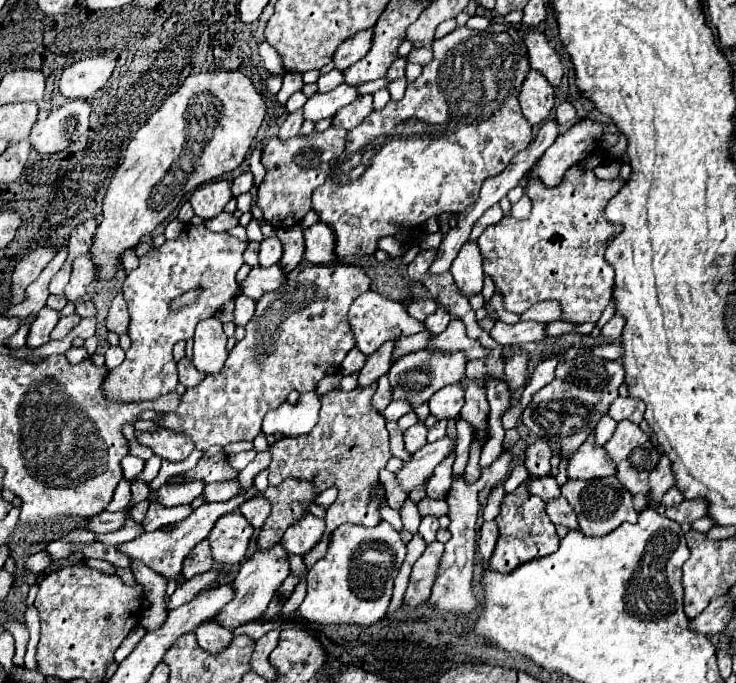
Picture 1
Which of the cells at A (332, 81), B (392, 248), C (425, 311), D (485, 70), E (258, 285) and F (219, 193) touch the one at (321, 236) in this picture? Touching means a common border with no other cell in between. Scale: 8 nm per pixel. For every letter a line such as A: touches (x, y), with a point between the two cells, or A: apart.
A: apart
B: apart
C: apart
D: touches (334, 236)
E: apart
F: apart

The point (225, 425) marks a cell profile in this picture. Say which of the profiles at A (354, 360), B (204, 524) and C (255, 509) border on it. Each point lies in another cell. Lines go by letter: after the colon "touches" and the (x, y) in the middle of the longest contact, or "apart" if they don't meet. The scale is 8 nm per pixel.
A: touches (344, 356)
B: apart
C: apart

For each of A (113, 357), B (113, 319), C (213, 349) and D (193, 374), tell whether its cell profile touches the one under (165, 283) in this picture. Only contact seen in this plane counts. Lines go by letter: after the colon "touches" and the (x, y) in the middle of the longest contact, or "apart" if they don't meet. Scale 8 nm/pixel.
A: touches (120, 364)
B: touches (127, 310)
C: touches (199, 322)
D: touches (177, 372)

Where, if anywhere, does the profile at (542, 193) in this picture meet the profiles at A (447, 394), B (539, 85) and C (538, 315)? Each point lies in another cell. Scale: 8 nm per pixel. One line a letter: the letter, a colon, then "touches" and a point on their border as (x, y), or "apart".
A: apart
B: apart
C: touches (542, 302)

